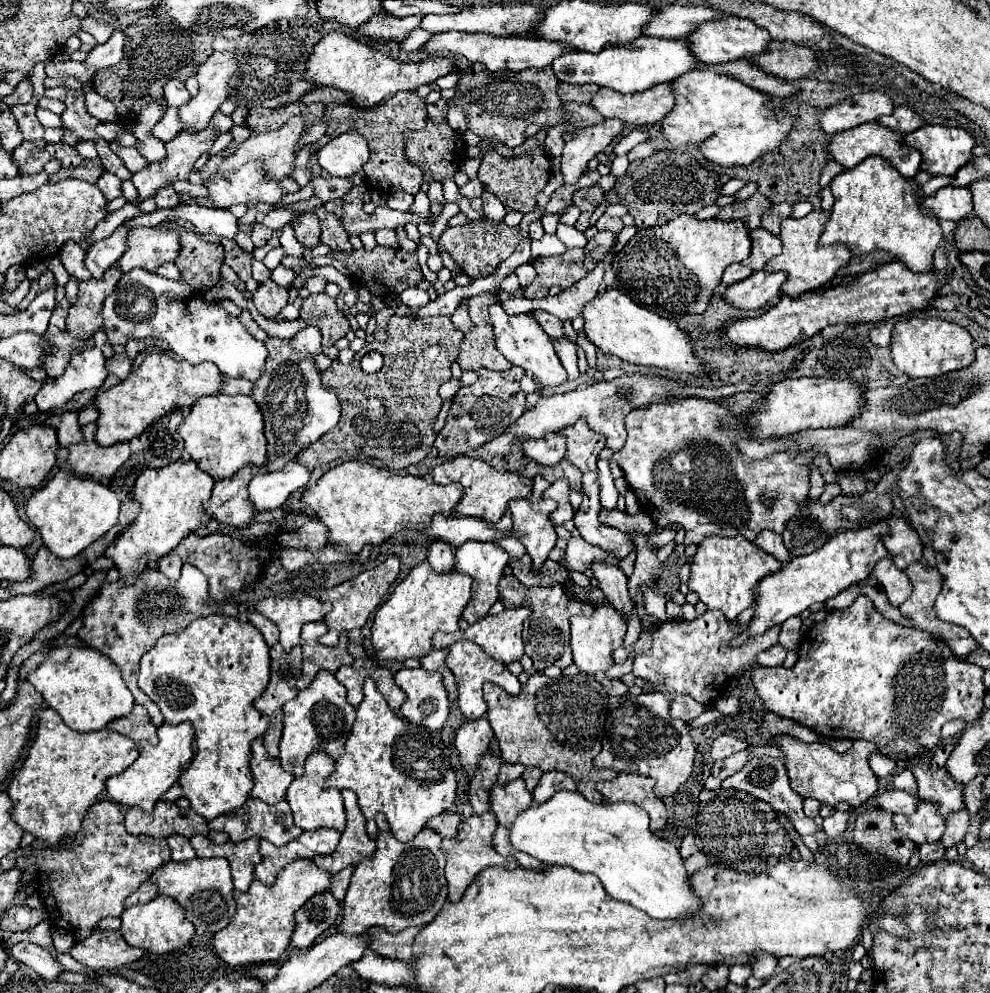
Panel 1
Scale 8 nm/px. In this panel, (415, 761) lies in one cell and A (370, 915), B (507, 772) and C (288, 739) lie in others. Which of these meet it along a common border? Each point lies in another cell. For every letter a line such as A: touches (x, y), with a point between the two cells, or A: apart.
A: touches (391, 831)
B: apart
C: touches (349, 735)

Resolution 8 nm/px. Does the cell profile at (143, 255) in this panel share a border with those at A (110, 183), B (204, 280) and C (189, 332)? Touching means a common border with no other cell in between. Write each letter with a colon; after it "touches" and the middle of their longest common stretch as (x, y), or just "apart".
A: apart
B: touches (179, 243)
C: touches (140, 268)

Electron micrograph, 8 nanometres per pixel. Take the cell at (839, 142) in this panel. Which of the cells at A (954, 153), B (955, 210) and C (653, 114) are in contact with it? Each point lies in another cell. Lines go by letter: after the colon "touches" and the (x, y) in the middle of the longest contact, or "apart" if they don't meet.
A: touches (915, 150)
B: apart
C: apart

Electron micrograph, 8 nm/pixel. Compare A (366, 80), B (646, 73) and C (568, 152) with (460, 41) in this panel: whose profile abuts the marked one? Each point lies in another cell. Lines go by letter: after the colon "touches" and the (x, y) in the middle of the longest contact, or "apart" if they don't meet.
A: touches (435, 55)
B: touches (559, 55)
C: apart

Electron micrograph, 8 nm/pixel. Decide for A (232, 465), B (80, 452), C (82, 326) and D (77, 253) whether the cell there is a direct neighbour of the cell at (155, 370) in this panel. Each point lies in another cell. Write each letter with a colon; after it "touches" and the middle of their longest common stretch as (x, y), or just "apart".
A: touches (203, 397)
B: touches (105, 446)
C: apart
D: apart

